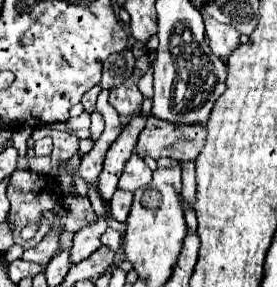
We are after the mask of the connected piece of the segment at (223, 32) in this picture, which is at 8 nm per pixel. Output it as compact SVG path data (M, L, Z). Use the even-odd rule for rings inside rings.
M204 17L206 23L206 35L210 39L210 49L216 57L224 59L224 65L228 63L228 57L234 49L238 49L240 45L240 33L224 23L216 23L216 19L212 17Z

